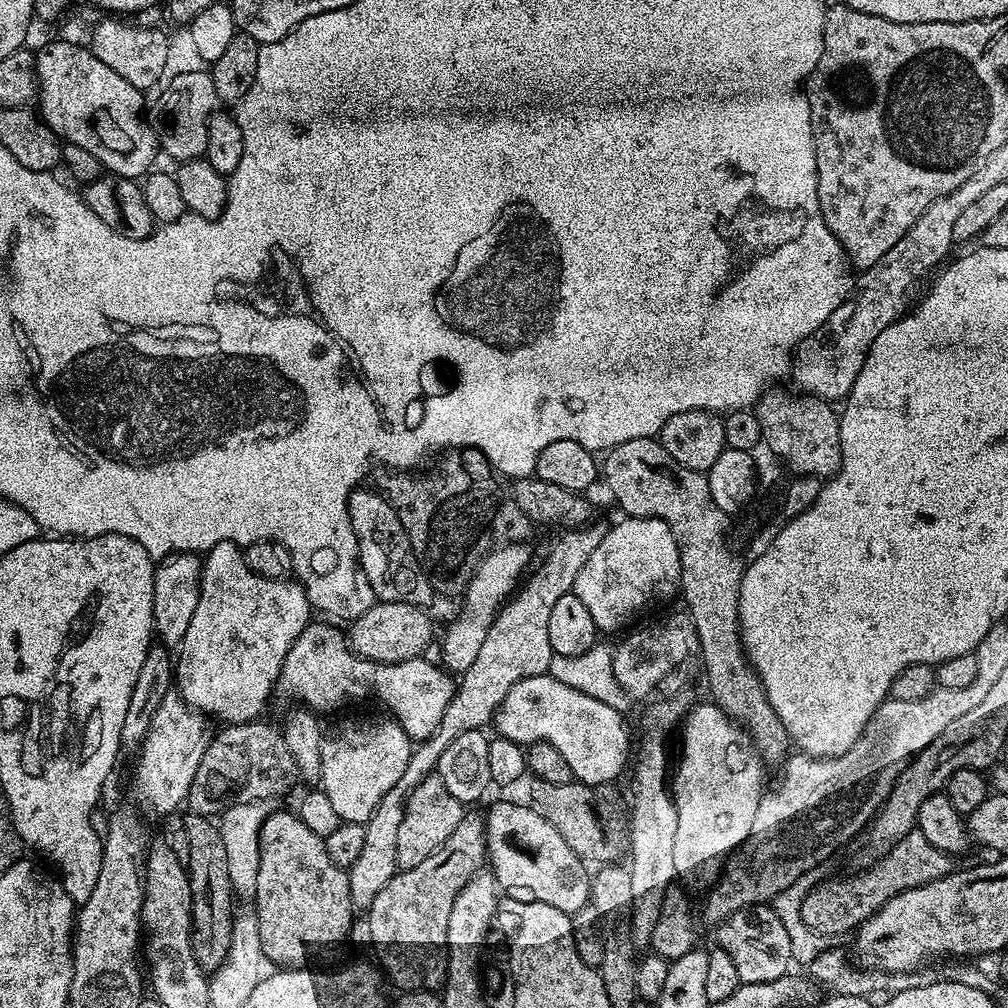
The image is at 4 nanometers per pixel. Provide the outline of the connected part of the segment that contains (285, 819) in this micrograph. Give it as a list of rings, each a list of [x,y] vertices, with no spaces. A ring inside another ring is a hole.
[[[273,811],[260,827],[260,865],[254,893],[254,911],[258,922],[258,934],[262,938],[262,950],[272,959],[273,965],[284,966],[287,960],[304,962],[311,948],[328,948],[340,944],[352,928],[354,905],[348,873],[331,861],[324,845],[325,837],[306,826],[295,811]]]

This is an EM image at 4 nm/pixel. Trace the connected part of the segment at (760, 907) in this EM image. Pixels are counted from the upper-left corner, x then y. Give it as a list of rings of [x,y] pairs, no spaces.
[[[767,903],[738,908],[719,921],[717,928],[720,928],[716,932],[717,938],[720,939],[717,940],[718,947],[726,950],[730,958],[734,958],[741,984],[770,982],[789,971],[788,964],[793,963],[789,935],[786,934],[786,928],[774,908]]]

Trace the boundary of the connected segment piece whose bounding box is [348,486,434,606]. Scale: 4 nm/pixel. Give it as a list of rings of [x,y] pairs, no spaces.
[[[357,486],[348,496],[348,513],[360,551],[360,567],[370,582],[377,601],[406,602],[428,606],[434,589],[427,572],[420,567],[420,559],[410,546],[410,538],[402,526],[396,508],[379,491]]]

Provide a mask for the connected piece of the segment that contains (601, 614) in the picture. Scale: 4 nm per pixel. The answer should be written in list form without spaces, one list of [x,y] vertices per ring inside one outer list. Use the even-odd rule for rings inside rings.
[[[628,516],[621,524],[613,523],[602,542],[598,542],[598,550],[590,554],[590,562],[586,562],[586,566],[582,566],[582,574],[578,574],[574,591],[578,598],[582,598],[586,610],[590,610],[590,618],[594,618],[596,629],[604,633],[616,632],[624,627],[627,629],[633,623],[631,620],[643,608],[677,595],[679,587],[680,547],[677,546],[668,523],[665,520],[657,520],[654,516]]]

